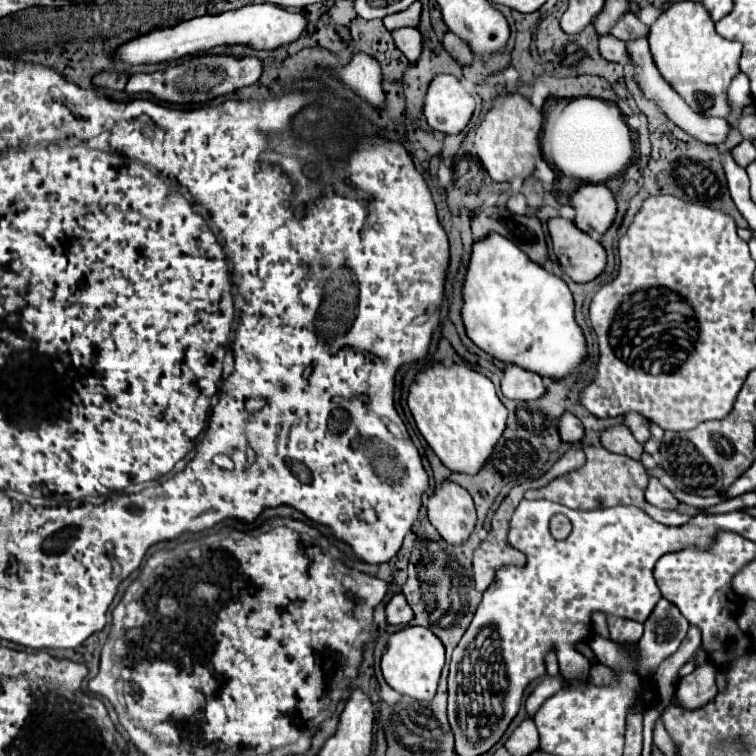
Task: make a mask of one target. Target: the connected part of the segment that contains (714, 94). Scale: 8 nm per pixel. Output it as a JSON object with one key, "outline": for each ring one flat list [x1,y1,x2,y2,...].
{"outline":[[678,1,674,5,670,5,656,19,656,23,650,27,648,41,650,41,650,53,652,53,652,59,654,59,654,65,658,67,662,77,674,87,674,91,678,91,678,95,686,101,686,105,690,109,694,109,694,111,698,111,702,115,708,115,708,117,728,117,728,113,730,113,728,87,730,87,732,79,740,73,738,59,740,59,742,45,738,45,736,41,722,39,716,33,714,21,710,19,710,13,704,9,702,3]]}

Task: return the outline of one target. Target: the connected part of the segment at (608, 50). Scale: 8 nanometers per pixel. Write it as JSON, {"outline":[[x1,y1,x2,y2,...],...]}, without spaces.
{"outline":[[604,35,600,37,600,53,604,59,608,61,616,61,616,63,622,63,622,61,628,61,630,57,626,55,626,43,612,37,612,35]]}

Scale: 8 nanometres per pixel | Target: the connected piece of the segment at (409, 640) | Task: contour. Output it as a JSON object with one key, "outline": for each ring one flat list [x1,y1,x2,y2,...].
{"outline":[[406,627,388,639,388,649,382,655,382,675,386,683,400,695,408,695,418,701,428,701,434,699,438,691,438,679,444,661,446,661,444,645,430,629]]}

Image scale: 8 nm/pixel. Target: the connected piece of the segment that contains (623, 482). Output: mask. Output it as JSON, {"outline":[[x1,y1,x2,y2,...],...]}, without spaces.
{"outline":[[584,447,586,453,586,463,584,467,562,475,560,479,554,479,550,485,542,487,542,489,530,489,524,493,526,499,548,499,548,501,556,501,560,505,566,505,570,509,598,509,606,503,608,499,608,507,614,505,636,505,640,509,644,509,652,519,656,519,662,525,674,525,680,527,684,525,690,515,678,513,678,511,662,511,652,507,646,499,644,499,644,491,648,485,648,471,642,467,642,463,630,459,628,455,616,455,606,451,604,447]]}

